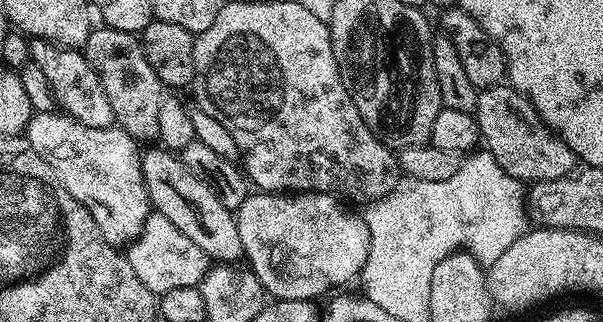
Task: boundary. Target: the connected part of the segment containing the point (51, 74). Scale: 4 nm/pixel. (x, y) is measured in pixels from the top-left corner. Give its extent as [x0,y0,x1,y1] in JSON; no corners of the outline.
[29,39,114,129]

